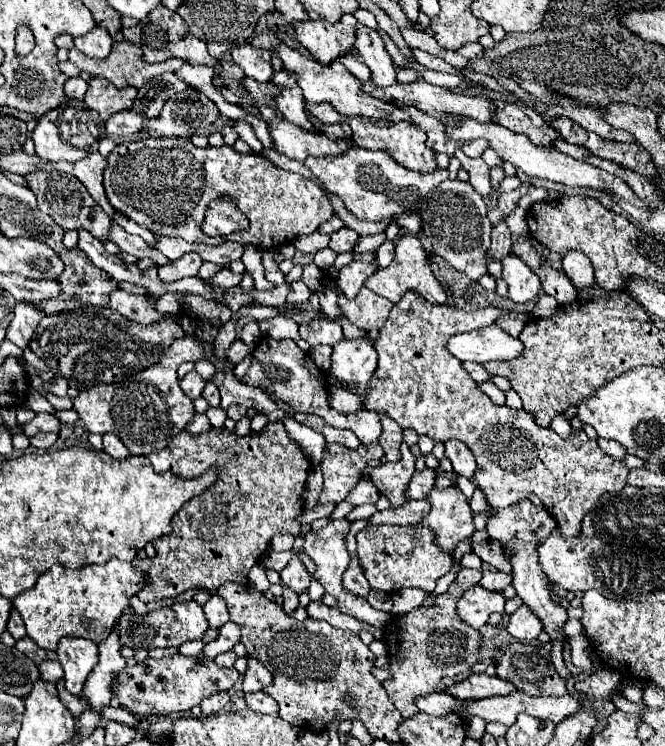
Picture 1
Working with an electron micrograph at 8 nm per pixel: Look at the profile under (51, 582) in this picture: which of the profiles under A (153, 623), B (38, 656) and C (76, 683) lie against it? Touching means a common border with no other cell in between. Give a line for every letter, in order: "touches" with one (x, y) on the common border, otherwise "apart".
A: touches (120, 616)
B: touches (39, 645)
C: touches (77, 637)

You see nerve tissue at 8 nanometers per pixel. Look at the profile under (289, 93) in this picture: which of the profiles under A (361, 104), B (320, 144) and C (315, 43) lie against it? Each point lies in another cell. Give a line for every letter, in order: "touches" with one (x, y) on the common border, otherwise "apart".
A: touches (297, 85)
B: touches (290, 121)
C: apart

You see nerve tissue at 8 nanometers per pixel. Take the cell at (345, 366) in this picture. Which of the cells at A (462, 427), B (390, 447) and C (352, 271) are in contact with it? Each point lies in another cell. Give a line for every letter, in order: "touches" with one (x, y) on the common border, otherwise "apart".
A: touches (374, 371)
B: apart
C: apart

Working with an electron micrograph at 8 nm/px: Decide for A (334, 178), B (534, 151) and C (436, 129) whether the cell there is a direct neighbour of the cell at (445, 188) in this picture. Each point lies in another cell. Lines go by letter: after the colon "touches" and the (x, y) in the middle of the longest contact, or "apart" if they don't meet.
A: touches (428, 193)
B: apart
C: apart

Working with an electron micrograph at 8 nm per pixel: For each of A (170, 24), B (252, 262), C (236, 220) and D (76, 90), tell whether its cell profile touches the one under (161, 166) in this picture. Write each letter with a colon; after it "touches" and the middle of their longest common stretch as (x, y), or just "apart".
A: apart
B: touches (255, 245)
C: touches (238, 208)
D: apart

